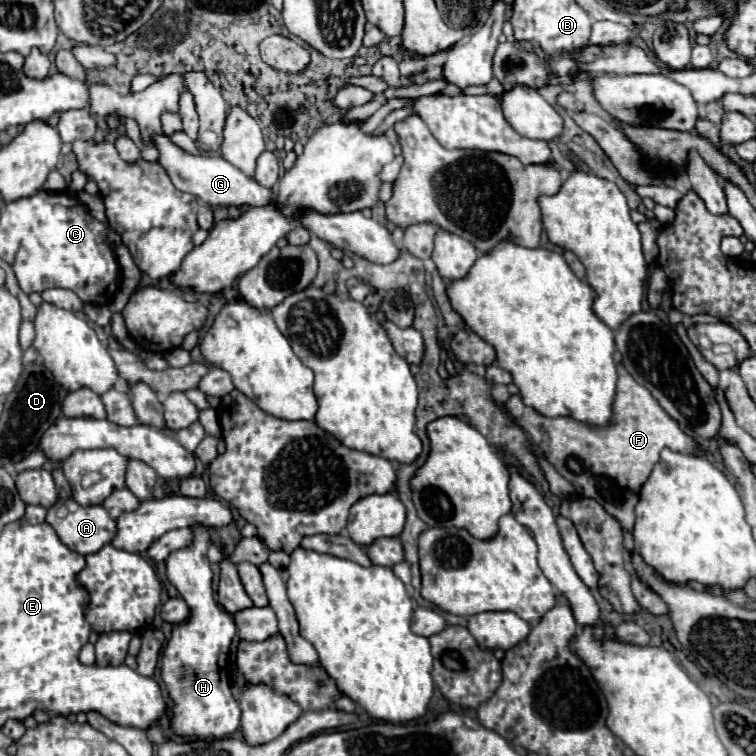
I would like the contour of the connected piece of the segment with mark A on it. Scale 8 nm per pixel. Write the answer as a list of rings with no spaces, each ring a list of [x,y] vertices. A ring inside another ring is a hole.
[[[58,500],[54,506],[48,509],[48,516],[46,516],[46,522],[56,530],[56,534],[60,536],[60,540],[80,552],[82,556],[88,556],[88,554],[94,554],[98,552],[104,544],[110,544],[116,536],[116,522],[108,516],[108,512],[98,504],[98,506],[80,506],[76,504],[74,500]]]

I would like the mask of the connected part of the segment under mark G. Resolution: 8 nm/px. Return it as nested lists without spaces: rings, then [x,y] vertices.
[[[156,134],[152,140],[160,152],[160,164],[168,172],[172,184],[178,190],[188,192],[210,206],[264,206],[274,198],[274,192],[270,188],[260,186],[252,178],[246,178],[238,168],[234,168],[220,156],[188,154],[180,146],[176,146],[166,134]]]

